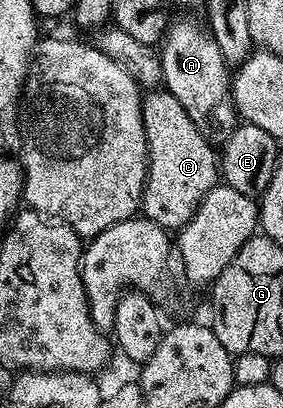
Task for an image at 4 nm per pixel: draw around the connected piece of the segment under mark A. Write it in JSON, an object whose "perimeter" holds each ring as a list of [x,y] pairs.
{"perimeter":[[[182,17],[179,23],[171,22],[166,28],[166,34],[160,44],[160,54],[162,59],[163,75],[162,82],[164,84],[165,90],[172,93],[172,97],[176,97],[176,101],[180,101],[180,105],[184,105],[184,110],[188,112],[188,117],[192,117],[192,125],[196,125],[196,129],[200,129],[200,133],[204,138],[209,139],[211,144],[221,145],[226,142],[226,138],[233,133],[235,127],[238,126],[240,120],[238,117],[238,111],[234,107],[234,98],[230,92],[230,85],[232,82],[232,71],[231,68],[224,61],[224,57],[220,53],[220,45],[216,45],[216,41],[210,36],[209,30],[201,22],[198,23],[194,20],[194,17]]]}

